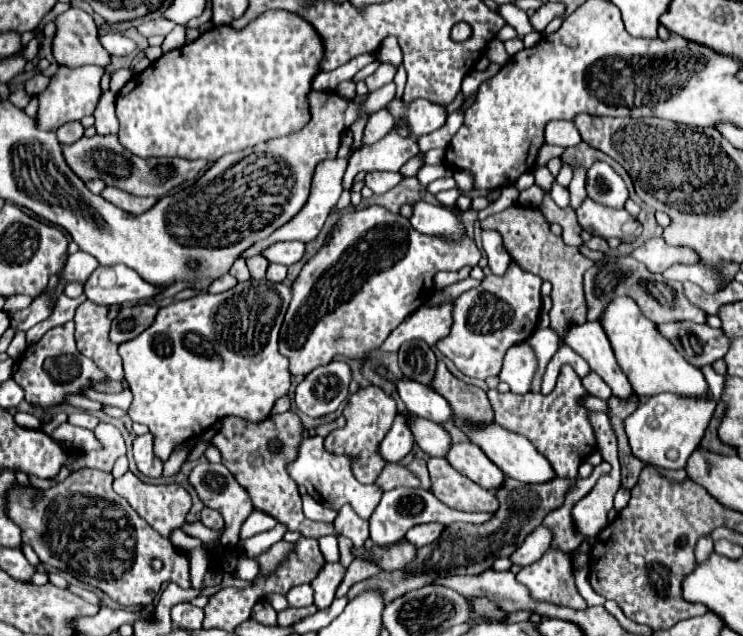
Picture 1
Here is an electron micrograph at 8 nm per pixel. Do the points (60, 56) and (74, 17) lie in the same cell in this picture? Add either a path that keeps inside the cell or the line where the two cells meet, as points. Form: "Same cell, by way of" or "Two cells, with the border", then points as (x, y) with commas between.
Same cell, by way of (64, 37)

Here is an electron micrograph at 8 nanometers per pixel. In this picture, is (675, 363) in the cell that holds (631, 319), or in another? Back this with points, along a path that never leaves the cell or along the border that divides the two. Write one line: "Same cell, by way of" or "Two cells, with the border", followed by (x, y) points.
Same cell, by way of (639, 334), (675, 361)

